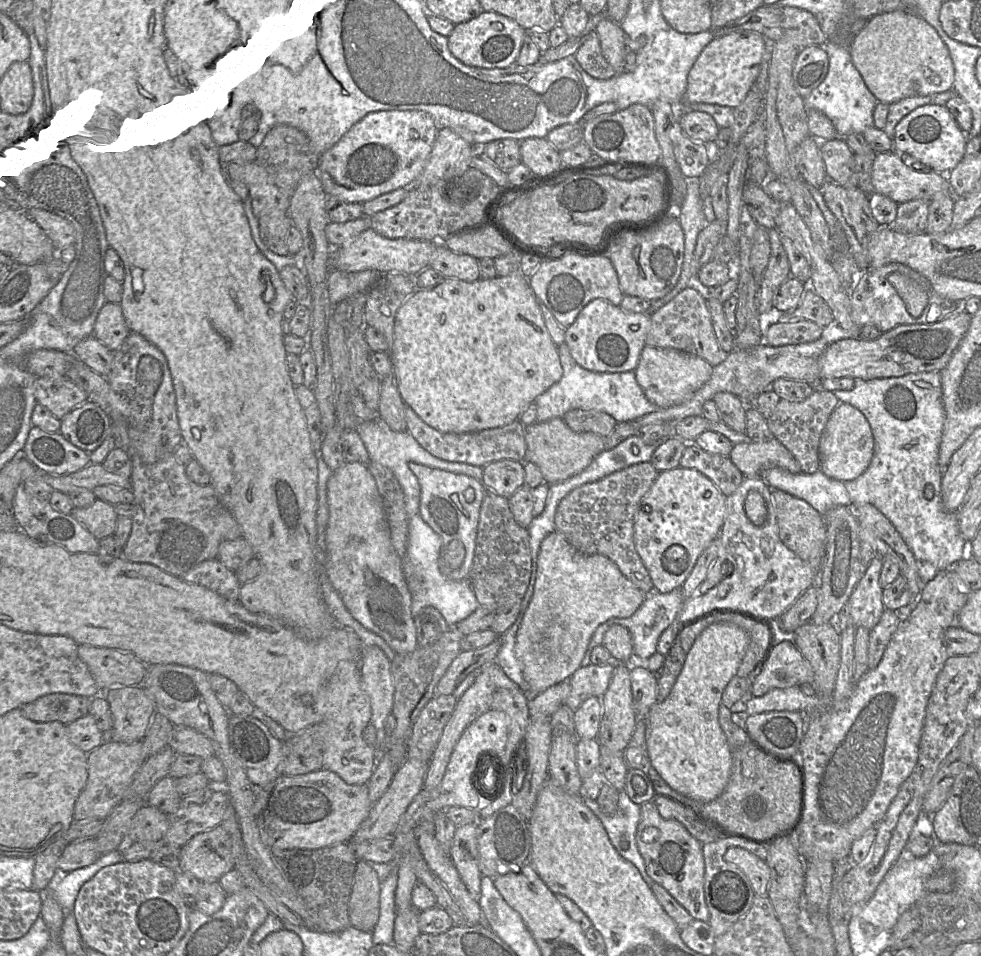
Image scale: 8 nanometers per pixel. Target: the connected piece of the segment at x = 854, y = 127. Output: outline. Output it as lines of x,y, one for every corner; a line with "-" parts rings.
829,41
819,46
828,55
829,69
823,82
804,99
807,109
816,109
827,116
840,138
852,133
864,134
866,129
874,126
873,113
879,101
854,66
848,46

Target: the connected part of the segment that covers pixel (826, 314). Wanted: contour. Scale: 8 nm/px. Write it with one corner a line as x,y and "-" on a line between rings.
807,288
799,306
786,312
787,317
779,318
778,322
809,320
821,327
833,324
833,315
827,303
811,288

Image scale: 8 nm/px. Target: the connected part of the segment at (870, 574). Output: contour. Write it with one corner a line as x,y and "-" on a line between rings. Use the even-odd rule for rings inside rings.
876,554
865,569
861,579
855,586
841,615
841,621
848,617
855,625
871,630
879,622
885,610
880,585
880,573
883,557

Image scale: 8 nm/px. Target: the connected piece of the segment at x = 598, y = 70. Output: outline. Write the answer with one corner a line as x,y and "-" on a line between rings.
595,31
584,37
574,56
583,70
596,79
608,80
616,75
601,52
599,37

